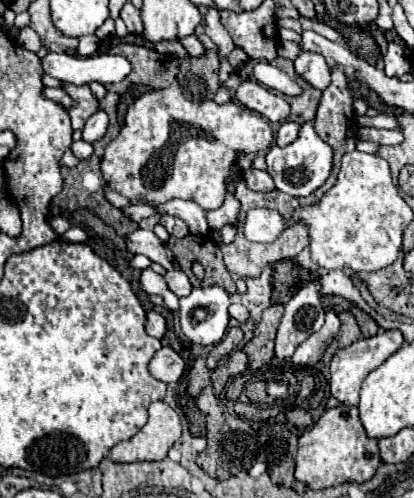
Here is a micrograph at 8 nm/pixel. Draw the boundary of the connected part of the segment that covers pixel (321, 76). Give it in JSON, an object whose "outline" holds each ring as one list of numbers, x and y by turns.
{"outline":[[302,52,294,60,294,68,296,68,298,76,302,76,310,86,314,86,318,90,324,90,330,84,330,68,324,62,324,58,320,58,320,54]]}

